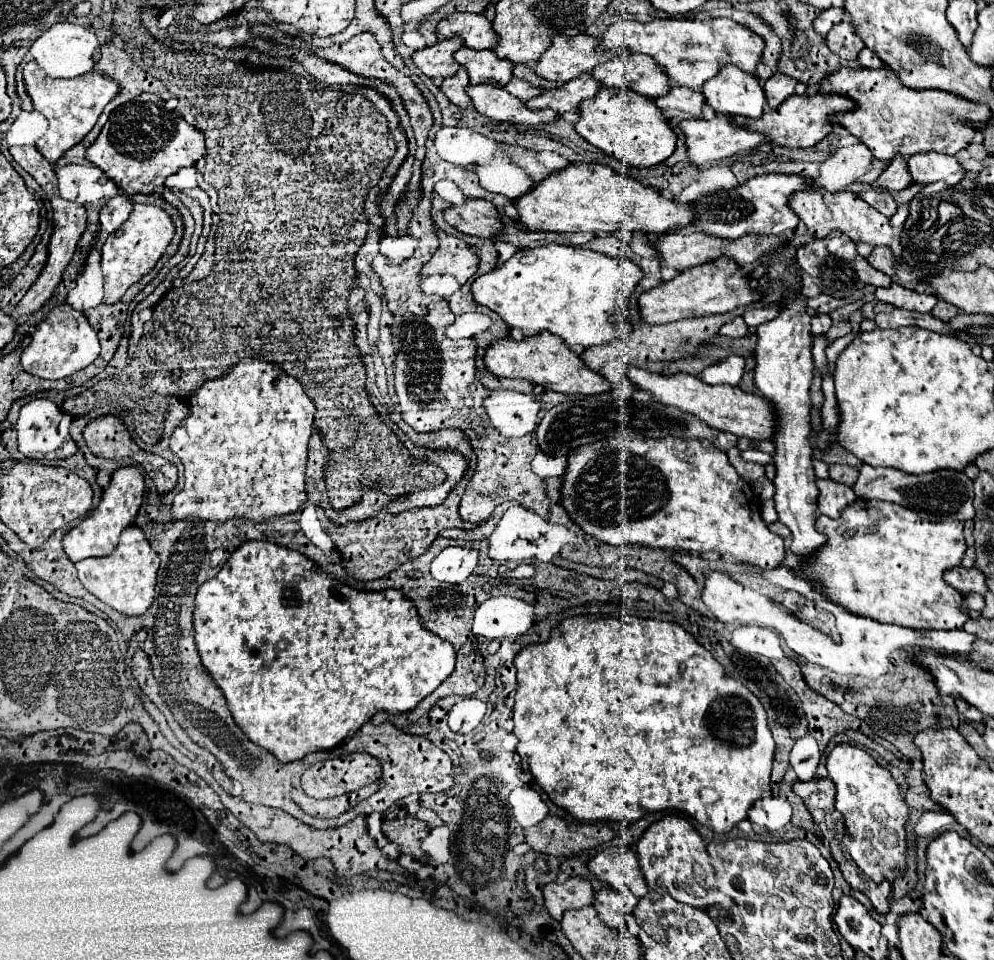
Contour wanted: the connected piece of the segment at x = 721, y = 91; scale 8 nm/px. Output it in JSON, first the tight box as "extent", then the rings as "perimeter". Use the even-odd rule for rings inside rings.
{"extent":[702,64,766,118],"perimeter":[[[732,64],[720,68],[720,72],[704,84],[702,94],[714,112],[726,116],[760,118],[766,104],[758,78]]]}

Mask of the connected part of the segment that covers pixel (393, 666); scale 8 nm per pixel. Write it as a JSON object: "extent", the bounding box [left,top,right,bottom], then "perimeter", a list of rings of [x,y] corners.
{"extent":[194,540,456,762],"perimeter":[[[252,540],[240,544],[232,556],[226,560],[222,570],[208,582],[204,582],[198,588],[196,602],[194,602],[194,630],[196,630],[196,646],[202,658],[204,668],[216,682],[216,686],[222,690],[228,710],[232,712],[234,722],[242,728],[242,732],[258,746],[272,752],[280,762],[292,762],[302,760],[306,754],[330,750],[356,734],[364,722],[368,722],[376,712],[388,710],[390,714],[402,714],[412,708],[420,700],[424,700],[428,694],[432,694],[452,672],[456,664],[456,652],[450,642],[440,640],[430,630],[426,630],[420,624],[416,606],[400,592],[400,590],[382,590],[382,592],[366,592],[366,590],[354,590],[342,582],[338,582],[332,574],[324,572],[316,562],[306,558],[300,552],[288,550],[284,546],[278,546],[274,542],[266,540]]]}

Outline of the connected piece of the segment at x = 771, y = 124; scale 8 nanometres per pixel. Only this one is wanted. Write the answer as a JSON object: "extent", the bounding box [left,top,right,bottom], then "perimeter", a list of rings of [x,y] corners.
{"extent":[746,94,856,148],"perimeter":[[[816,94],[816,96],[790,96],[784,100],[778,108],[764,112],[760,120],[748,120],[746,128],[756,130],[760,126],[760,132],[774,144],[786,146],[786,148],[810,148],[818,144],[822,138],[826,138],[832,132],[830,116],[836,112],[848,112],[856,108],[854,100],[848,100],[840,94]]]}

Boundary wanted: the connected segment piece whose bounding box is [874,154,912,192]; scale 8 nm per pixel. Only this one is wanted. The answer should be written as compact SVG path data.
M894 156L890 160L890 164L886 166L886 170L882 172L882 176L874 182L876 188L886 188L886 190L904 190L912 184L912 176L908 172L908 164L904 156Z

